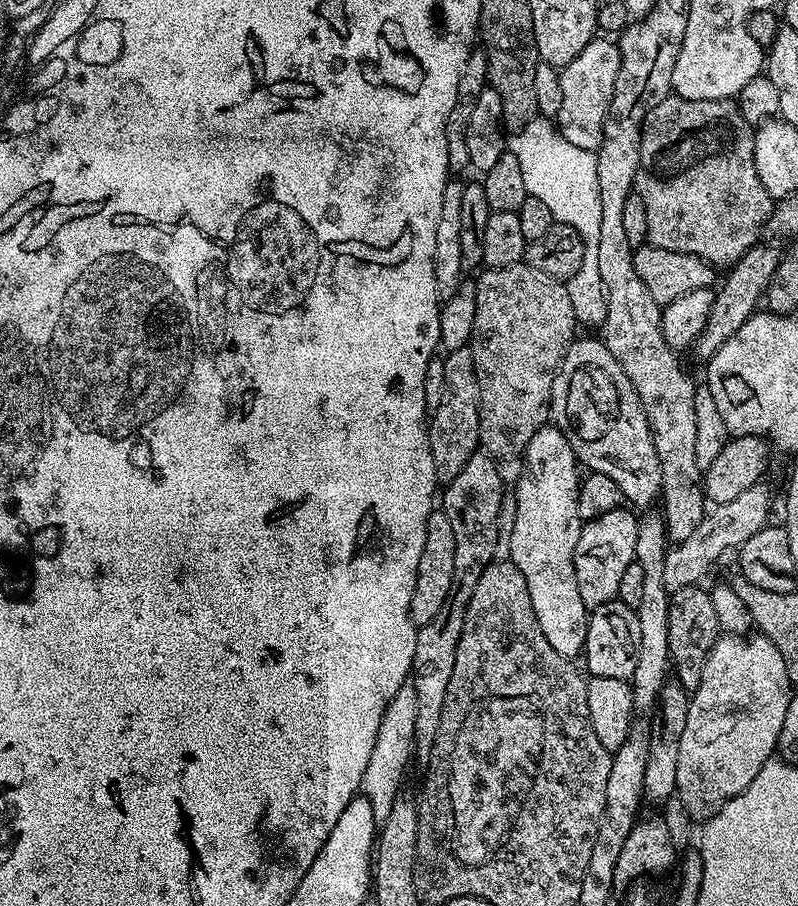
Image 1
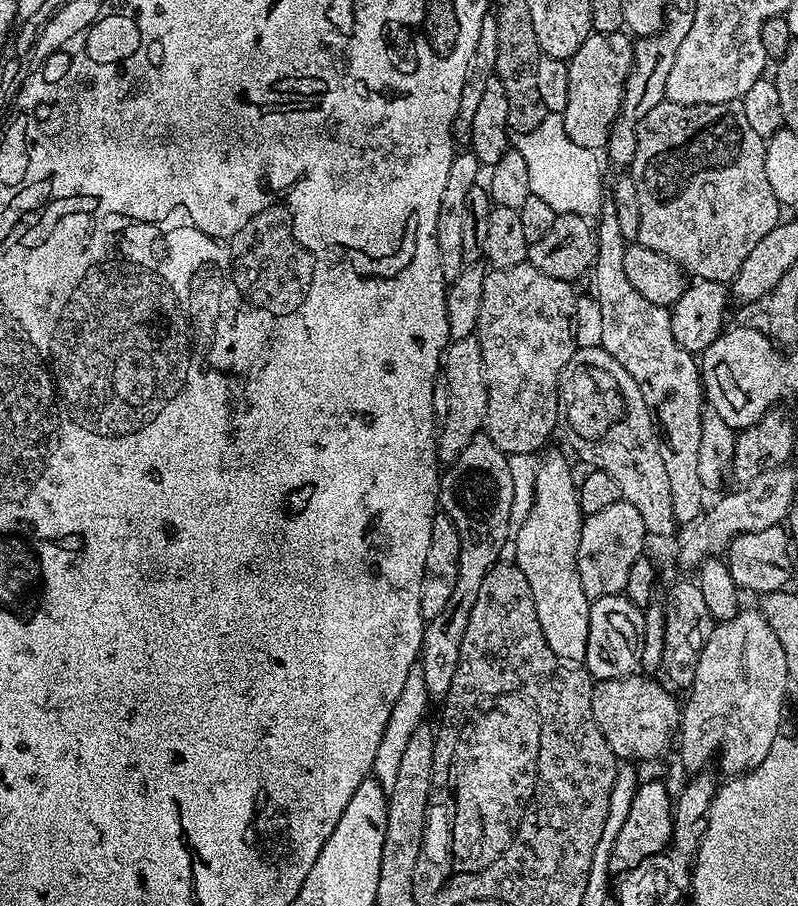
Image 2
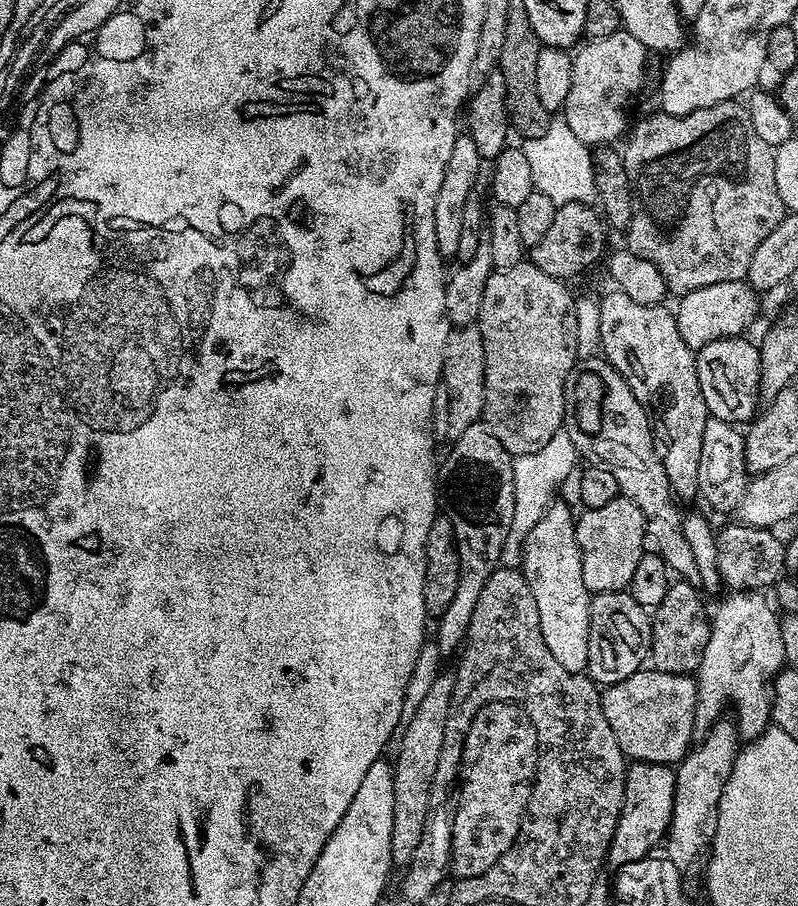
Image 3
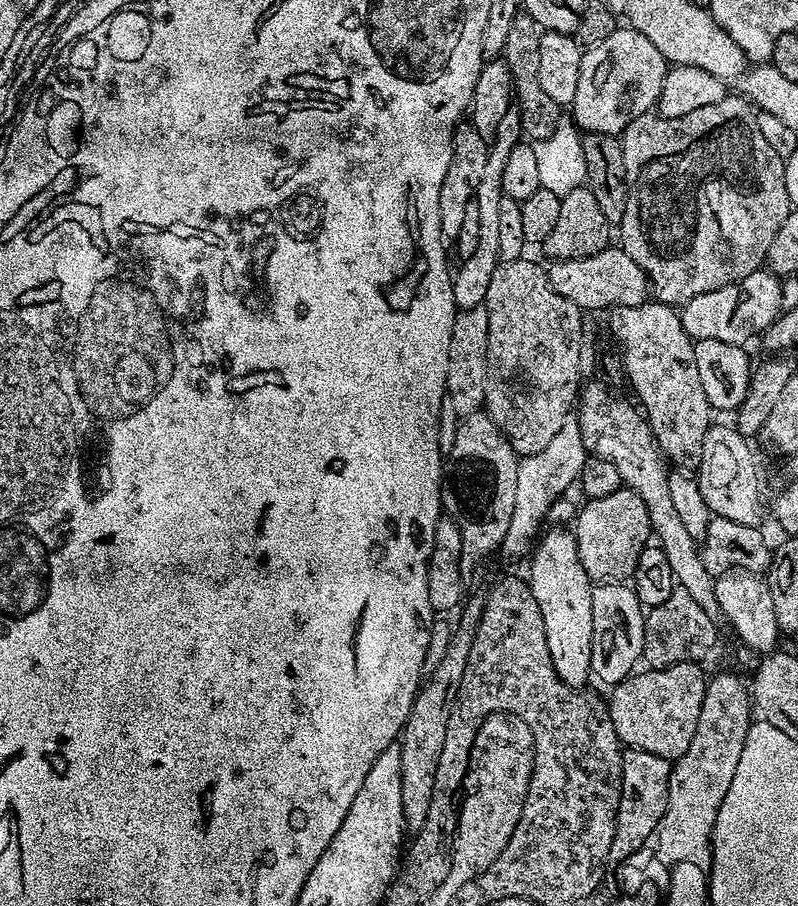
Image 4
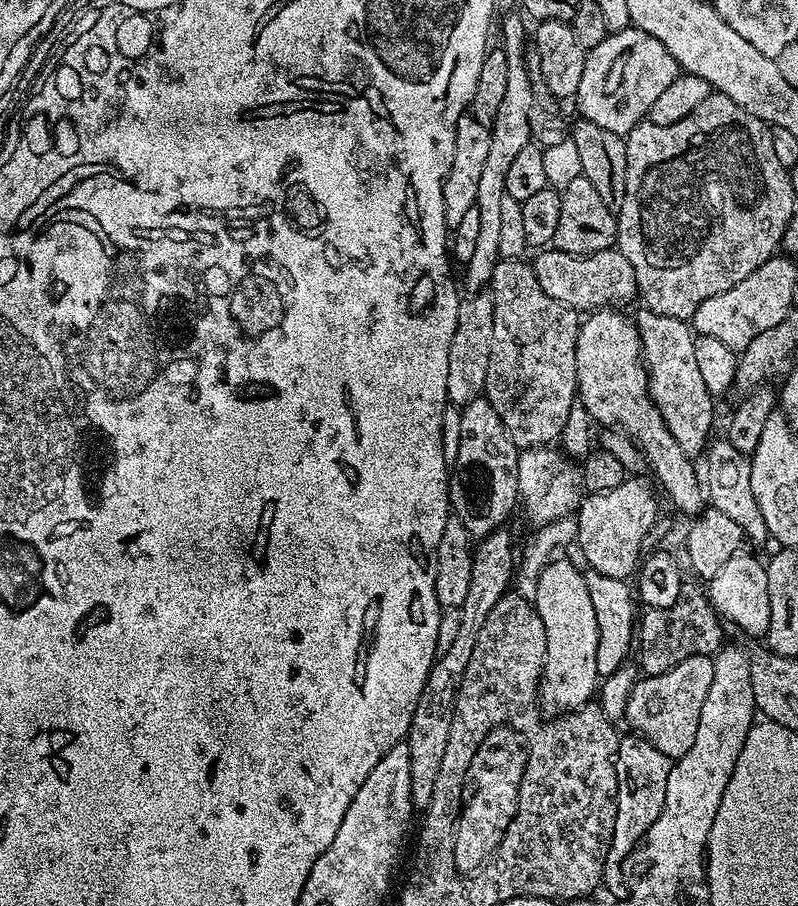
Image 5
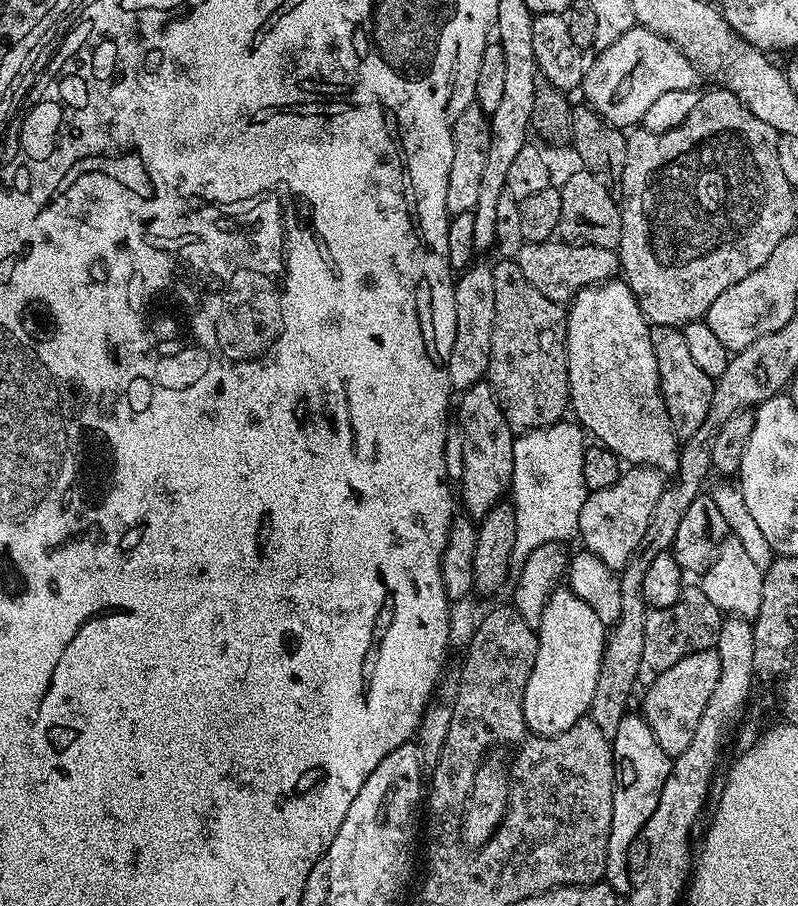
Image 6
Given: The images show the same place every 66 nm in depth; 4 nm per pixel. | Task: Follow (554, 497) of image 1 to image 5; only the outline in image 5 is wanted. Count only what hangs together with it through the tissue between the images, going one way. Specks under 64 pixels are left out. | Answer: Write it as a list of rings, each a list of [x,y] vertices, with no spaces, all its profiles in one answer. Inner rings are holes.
[[[560,559],[549,560],[542,570],[534,601],[536,613],[542,618],[542,626],[546,626],[546,658],[544,673],[540,675],[539,703],[547,711],[549,708],[552,714],[563,714],[589,703],[597,695],[598,681],[601,679],[598,670],[598,618],[594,618],[594,606],[590,603],[590,590],[586,586],[584,572],[576,569],[570,561]]]

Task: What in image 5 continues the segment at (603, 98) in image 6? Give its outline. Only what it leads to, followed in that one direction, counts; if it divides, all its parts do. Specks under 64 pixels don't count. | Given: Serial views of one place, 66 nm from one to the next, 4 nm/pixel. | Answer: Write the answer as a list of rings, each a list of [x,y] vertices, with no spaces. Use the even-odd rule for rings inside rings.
[[[629,26],[620,32],[609,32],[598,46],[587,49],[586,67],[582,69],[582,82],[578,82],[574,104],[580,107],[579,115],[583,119],[627,137],[628,131],[647,117],[650,106],[654,106],[662,90],[681,74],[674,54],[670,54],[658,38]]]

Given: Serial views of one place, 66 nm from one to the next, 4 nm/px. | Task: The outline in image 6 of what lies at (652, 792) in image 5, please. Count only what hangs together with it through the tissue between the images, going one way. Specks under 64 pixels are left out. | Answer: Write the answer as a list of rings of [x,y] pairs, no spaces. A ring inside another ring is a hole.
[[[627,714],[618,723],[617,733],[611,738],[612,758],[616,766],[616,785],[614,786],[614,814],[610,822],[609,848],[603,879],[616,886],[628,880],[628,851],[638,840],[646,822],[654,814],[662,795],[666,778],[671,774],[673,757],[658,746],[654,730],[645,722],[643,715]]]

